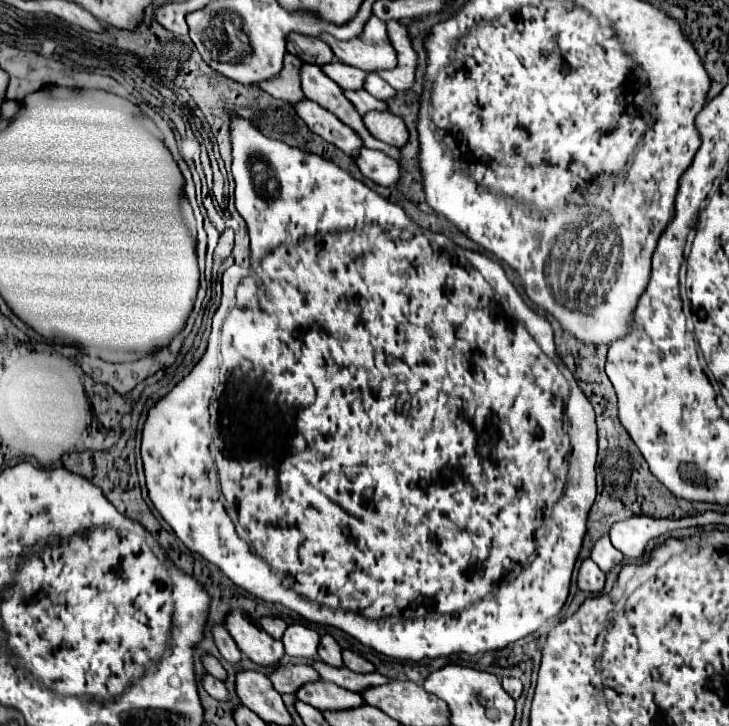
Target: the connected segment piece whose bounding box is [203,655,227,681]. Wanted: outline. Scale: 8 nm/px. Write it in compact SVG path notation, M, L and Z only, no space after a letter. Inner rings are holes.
M205 655L205 657L203 657L203 665L205 665L207 673L211 673L213 677L217 677L219 681L225 681L225 679L227 679L227 671L223 669L223 665L221 665L215 657Z

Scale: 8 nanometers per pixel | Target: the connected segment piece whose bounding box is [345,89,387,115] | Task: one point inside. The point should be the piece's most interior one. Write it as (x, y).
(363, 102)

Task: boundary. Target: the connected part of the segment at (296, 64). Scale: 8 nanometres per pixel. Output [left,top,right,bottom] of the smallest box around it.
[259,53,305,105]

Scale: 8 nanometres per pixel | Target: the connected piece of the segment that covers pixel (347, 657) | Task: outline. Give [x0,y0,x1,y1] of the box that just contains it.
[343,651,375,673]

